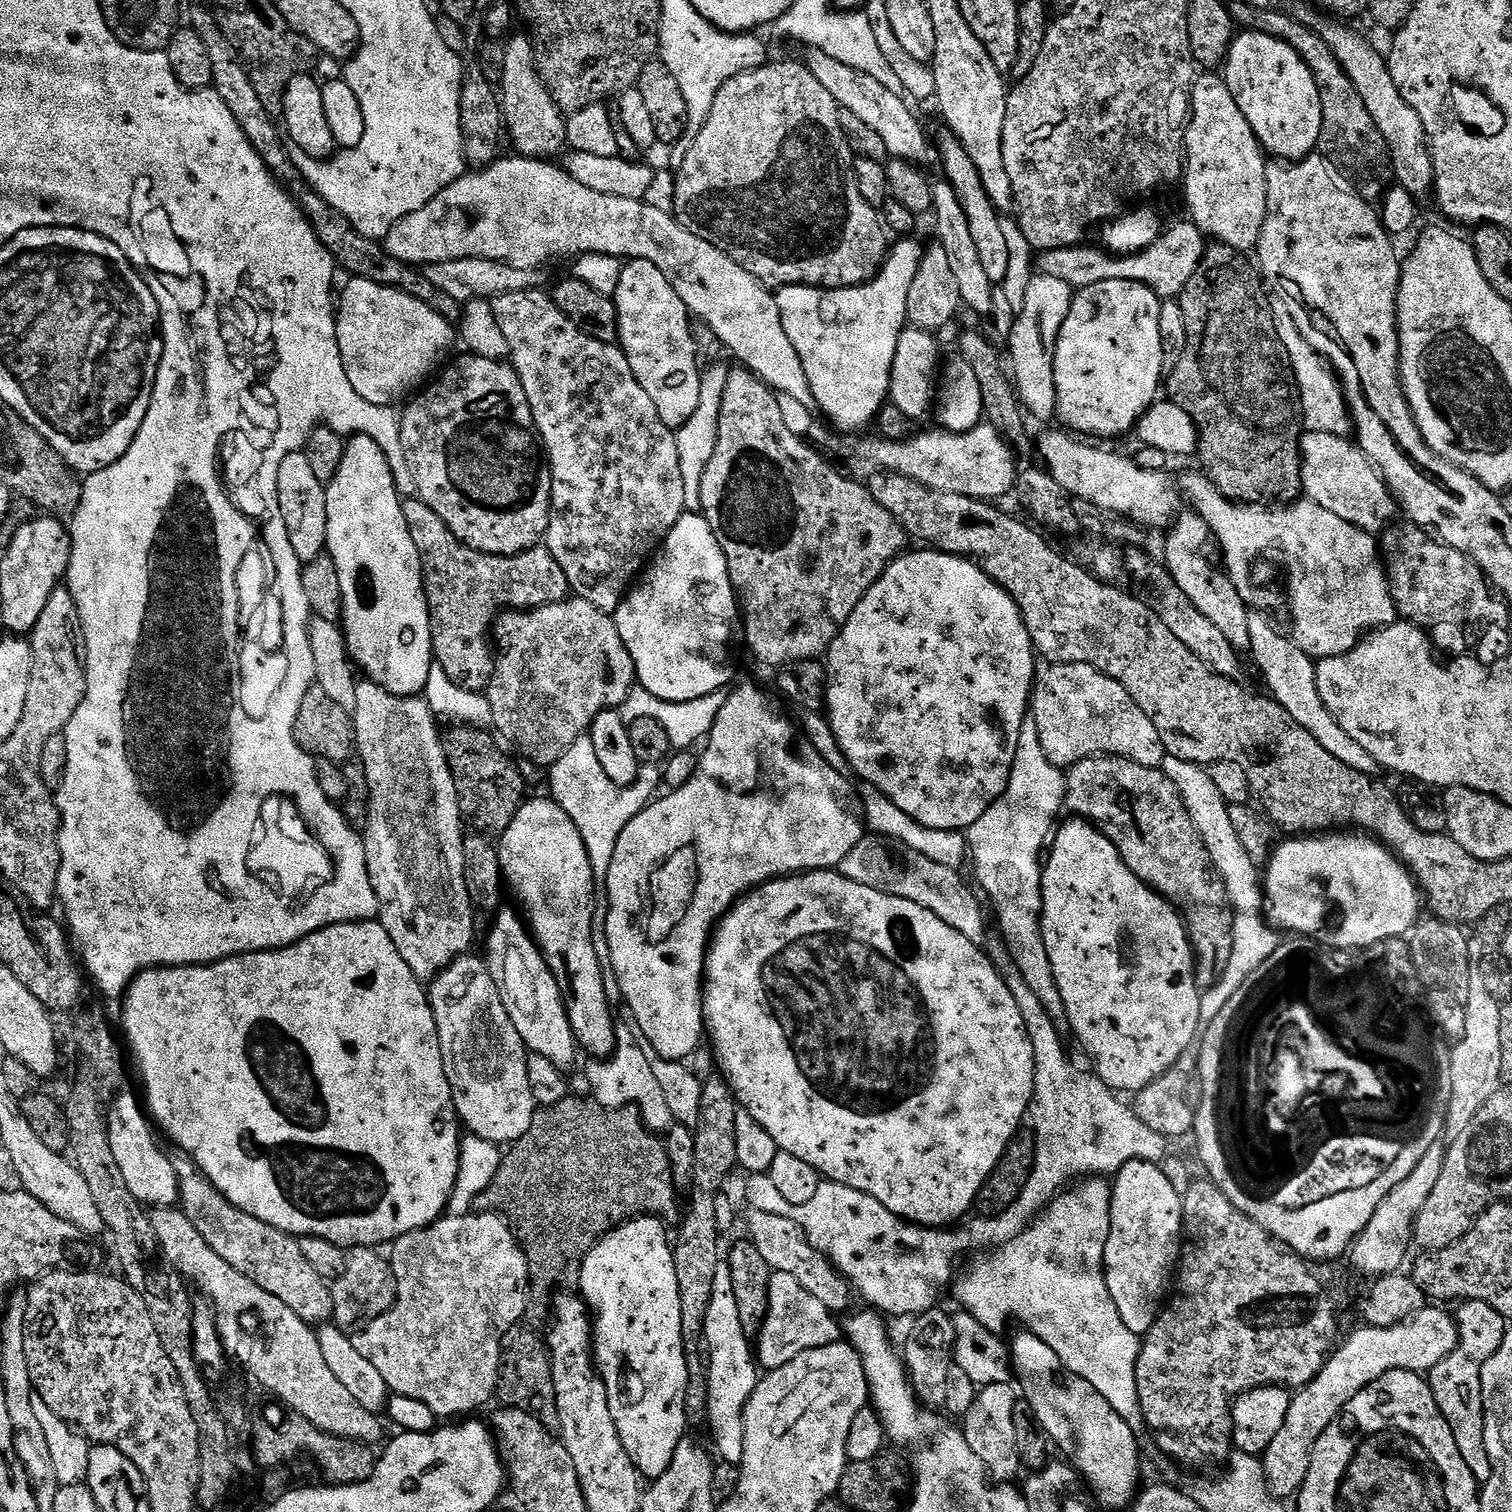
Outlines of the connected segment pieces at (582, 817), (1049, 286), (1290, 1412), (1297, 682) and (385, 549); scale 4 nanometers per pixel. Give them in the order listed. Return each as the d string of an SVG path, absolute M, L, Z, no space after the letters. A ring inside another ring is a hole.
M585 734L562 754L562 758L554 766L556 772L556 789L550 792L551 799L570 814L570 818L578 826L578 834L582 834L582 842L590 854L592 869L597 877L607 877L608 867L614 858L614 846L618 846L618 838L626 826L643 808L648 807L657 795L656 787L662 784L662 772L656 766L641 767L638 778L633 784L623 788L610 778L606 778L606 770L598 763L598 754L594 754L594 742L591 735Z
M1036 274L1024 288L1024 301L1018 304L1012 321L1012 333L1006 337L1016 395L1020 397L1020 403L1031 419L1033 416L1036 420L1048 420L1056 416L1054 354L1062 322L1066 322L1066 314L1070 314L1073 295L1074 289L1062 278Z
M1425 1306L1394 1326L1382 1326L1381 1328L1363 1326L1364 1328L1358 1329L1357 1332L1350 1333L1345 1340L1343 1337L1342 1343L1329 1355L1320 1373L1293 1395L1286 1410L1286 1422L1282 1422L1282 1430L1274 1434L1274 1442L1270 1442L1270 1446L1266 1446L1266 1450L1262 1453L1264 1473L1273 1496L1277 1498L1295 1497L1299 1493L1300 1488L1306 1482L1306 1474L1310 1474L1310 1462L1318 1438L1324 1433L1326 1426L1330 1426L1330 1422L1336 1420L1336 1415L1346 1406L1346 1402L1350 1402L1350 1398L1354 1398L1354 1394L1370 1386L1370 1382L1382 1378L1382 1374L1390 1374L1394 1370L1427 1374L1434 1366L1438 1366L1438 1362L1442 1362L1442 1358L1452 1353L1454 1346L1458 1346L1460 1328L1456 1324L1455 1315L1444 1308L1447 1307Z
M1249 611L1248 618L1250 622L1248 652L1256 663L1265 686L1268 687L1265 688L1267 695L1276 700L1278 706L1282 706L1282 710L1286 710L1286 714L1290 714L1290 718L1298 722L1298 726L1310 730L1311 736L1318 741L1318 746L1326 749L1332 757L1338 758L1338 762L1350 766L1350 770L1358 770L1367 776L1376 776L1378 765L1370 750L1362 750L1362 746L1358 746L1358 742L1354 742L1354 738L1350 738L1350 734L1346 734L1342 726L1338 726L1338 718L1334 718L1334 714L1326 710L1322 694L1318 694L1317 661L1305 654L1288 635L1269 620L1265 612Z
M354 436L345 443L342 466L338 466L338 474L326 486L326 530L326 552L334 566L338 566L338 582L342 582L342 627L353 665L367 679L390 690L390 694L420 696L434 667L424 575L414 538L410 538L410 530L406 526L402 497L394 484L390 462L374 438Z

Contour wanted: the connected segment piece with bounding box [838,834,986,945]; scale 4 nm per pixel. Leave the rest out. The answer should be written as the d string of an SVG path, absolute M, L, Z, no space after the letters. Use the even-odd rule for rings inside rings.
M866 834L860 839L858 846L854 846L854 850L850 850L846 858L842 858L838 871L846 878L850 878L850 882L862 882L862 886L875 892L918 902L918 906L926 906L926 910L938 914L938 918L942 918L946 926L958 930L958 934L970 938L970 942L978 945L985 943L985 905L981 897L975 891L972 893L968 889L967 882L960 877L961 873L957 869L942 866L926 858L926 854L910 850L910 846L902 842L891 840L889 836Z

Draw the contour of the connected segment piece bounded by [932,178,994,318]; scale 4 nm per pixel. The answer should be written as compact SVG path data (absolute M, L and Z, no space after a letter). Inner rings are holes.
M943 178L937 179L932 186L932 212L934 217L936 216L935 237L946 250L947 260L959 281L963 303L967 306L969 304L978 315L984 318L991 317L994 285L978 258L978 250L974 246L974 234L970 234L970 226L966 223L966 210L962 210L962 202L958 202L954 186L950 186Z

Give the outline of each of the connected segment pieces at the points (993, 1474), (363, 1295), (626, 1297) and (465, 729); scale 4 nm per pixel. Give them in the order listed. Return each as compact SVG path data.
M995 1384L977 1391L974 1406L962 1418L962 1431L970 1450L978 1454L984 1471L996 1482L1012 1482L1022 1465L1018 1458L1018 1441L1014 1434L1014 1406L1018 1392L1012 1384Z
M375 1247L353 1248L348 1252L346 1270L330 1287L334 1298L332 1317L336 1327L349 1334L355 1334L386 1314L396 1305L396 1279L387 1255L379 1256Z
M638 1216L635 1220L629 1220L628 1223L620 1225L618 1228L613 1228L608 1235L601 1238L599 1244L595 1244L590 1250L590 1254L584 1260L584 1265L580 1271L580 1283L578 1285L579 1291L584 1297L585 1304L588 1305L593 1317L594 1317L594 1355L596 1358L596 1366L600 1370L600 1377L604 1380L606 1386L606 1394L608 1395L608 1401L610 1402L610 1414L614 1414L614 1426L618 1426L618 1438L622 1438L622 1446L626 1446L626 1454L630 1454L630 1458L634 1462L636 1471L640 1473L641 1477L647 1478L649 1481L658 1479L662 1474L666 1474L666 1470L670 1466L670 1462L674 1458L674 1450L678 1450L680 1441L685 1439L686 1432L684 1427L690 1424L688 1415L686 1414L686 1390L688 1389L688 1359L684 1353L684 1339L682 1338L682 1302L678 1298L678 1274L676 1273L676 1267L674 1266L674 1258L672 1257L674 1248L670 1243L670 1236L668 1240L668 1232L666 1229L665 1221L656 1219L655 1216Z
M471 726L453 727L453 732L443 737L444 752L448 755L448 765L452 768L454 782L460 791L461 805L472 812L485 812L488 817L484 824L493 828L496 834L505 832L526 799L526 783L515 759L508 757L495 739L487 736L487 731Z

